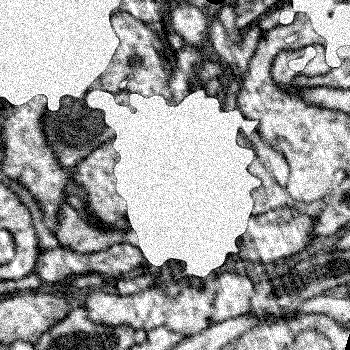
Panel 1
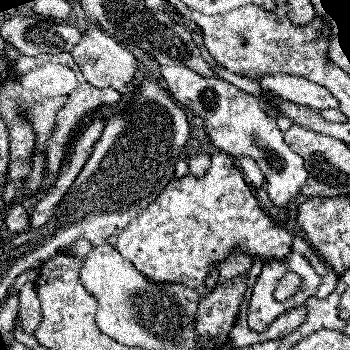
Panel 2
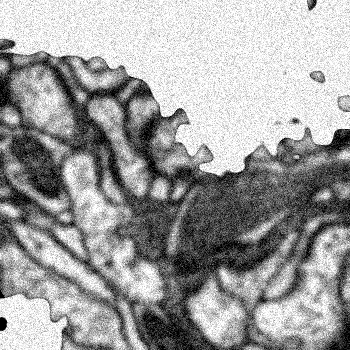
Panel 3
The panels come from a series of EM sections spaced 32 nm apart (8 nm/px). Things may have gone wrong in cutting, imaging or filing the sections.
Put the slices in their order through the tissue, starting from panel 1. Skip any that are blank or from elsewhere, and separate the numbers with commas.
1, 3, 2

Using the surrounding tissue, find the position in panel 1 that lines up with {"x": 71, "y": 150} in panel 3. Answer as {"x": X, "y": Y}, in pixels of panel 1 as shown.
{"x": 79, "y": 308}

